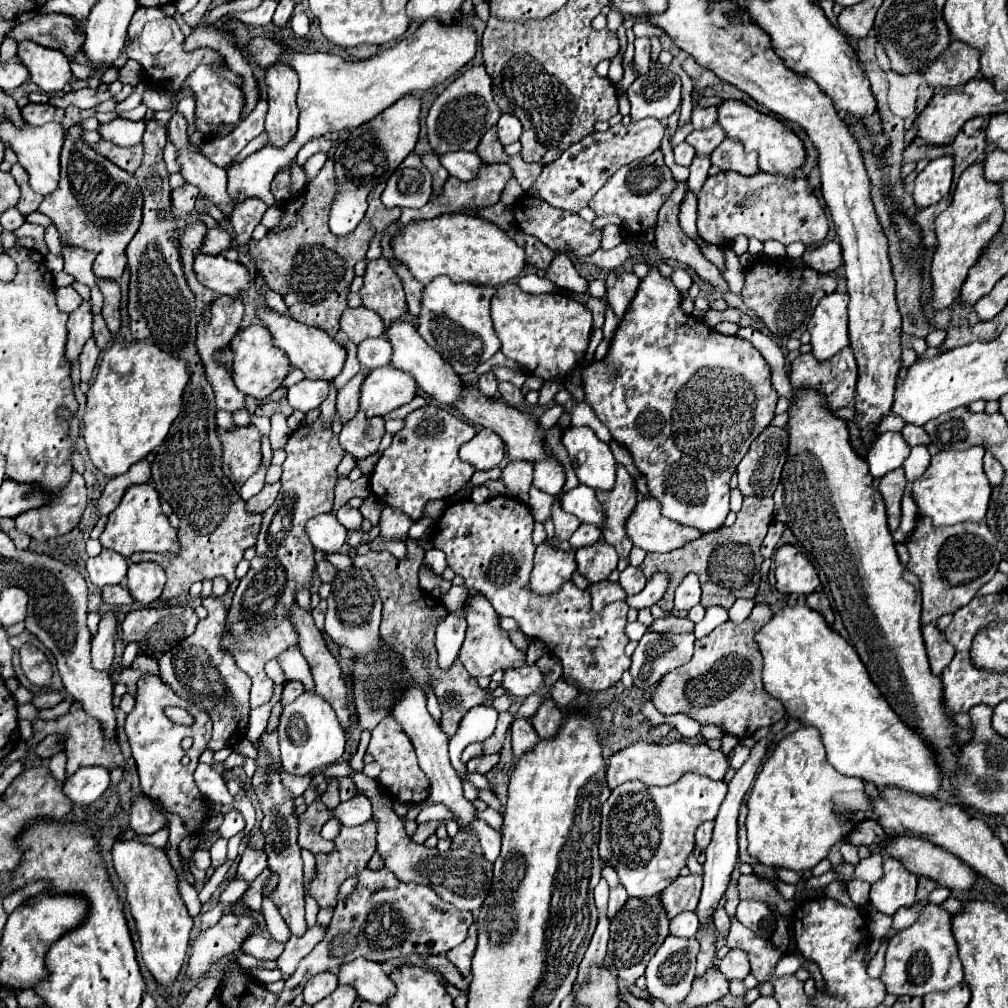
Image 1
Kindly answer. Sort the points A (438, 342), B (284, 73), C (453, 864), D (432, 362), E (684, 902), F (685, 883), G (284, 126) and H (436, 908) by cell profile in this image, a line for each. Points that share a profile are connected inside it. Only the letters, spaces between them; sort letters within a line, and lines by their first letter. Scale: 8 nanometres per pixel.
A
B G
C
D
E F
H

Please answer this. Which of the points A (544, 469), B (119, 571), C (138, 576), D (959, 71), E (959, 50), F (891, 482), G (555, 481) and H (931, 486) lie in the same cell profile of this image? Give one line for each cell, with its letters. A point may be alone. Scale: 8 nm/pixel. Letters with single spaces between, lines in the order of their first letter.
A G
B
C
D E
F
H

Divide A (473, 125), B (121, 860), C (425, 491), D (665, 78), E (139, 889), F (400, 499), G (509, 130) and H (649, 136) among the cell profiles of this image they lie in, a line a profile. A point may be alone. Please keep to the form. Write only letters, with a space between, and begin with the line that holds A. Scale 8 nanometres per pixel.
A
B E
C F
D
G
H

